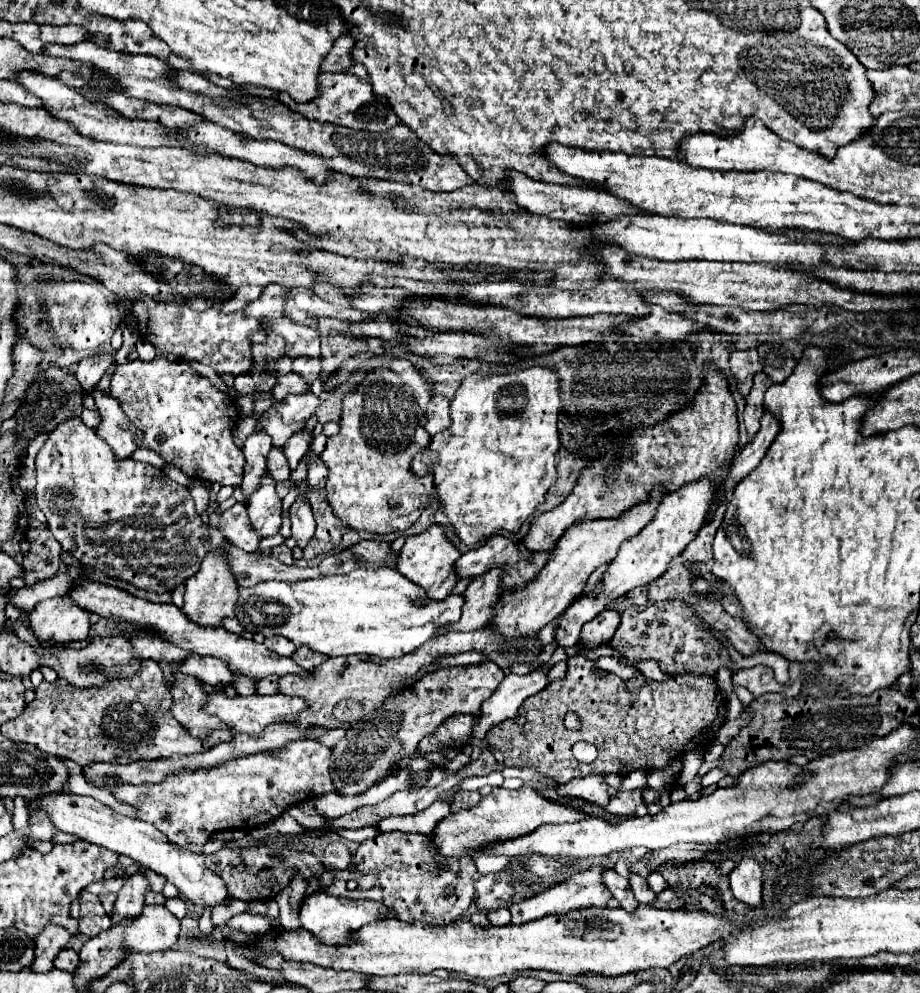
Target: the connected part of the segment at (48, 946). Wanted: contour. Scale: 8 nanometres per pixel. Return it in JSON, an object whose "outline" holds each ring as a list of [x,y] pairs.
{"outline":[[[49,924],[41,936],[35,940],[35,960],[31,962],[31,970],[35,972],[47,972],[53,970],[53,961],[61,948],[69,944],[69,932],[63,926]]]}

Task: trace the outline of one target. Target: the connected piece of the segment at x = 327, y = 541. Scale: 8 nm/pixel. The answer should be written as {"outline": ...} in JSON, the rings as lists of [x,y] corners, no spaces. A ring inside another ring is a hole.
{"outline":[[[309,492],[309,502],[313,506],[313,514],[317,520],[317,532],[309,546],[303,550],[305,560],[311,560],[319,554],[329,554],[333,548],[339,546],[343,536],[343,522],[333,514],[325,500],[325,492]]]}

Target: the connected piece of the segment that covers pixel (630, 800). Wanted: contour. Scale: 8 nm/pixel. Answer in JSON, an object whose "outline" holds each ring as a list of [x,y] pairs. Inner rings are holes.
{"outline":[[[633,790],[633,792],[617,792],[615,796],[611,796],[609,804],[605,806],[605,810],[613,816],[635,816],[635,808],[641,804],[641,792]]]}

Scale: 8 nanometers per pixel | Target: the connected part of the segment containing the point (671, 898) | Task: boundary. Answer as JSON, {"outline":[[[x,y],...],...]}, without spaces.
{"outline":[[[667,888],[667,890],[657,894],[657,900],[653,906],[665,910],[677,910],[682,908],[684,904],[683,898],[679,898],[674,891]]]}

